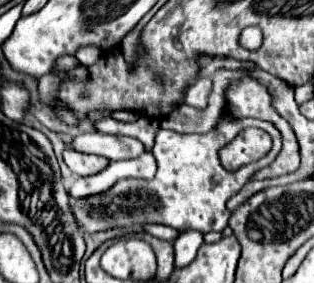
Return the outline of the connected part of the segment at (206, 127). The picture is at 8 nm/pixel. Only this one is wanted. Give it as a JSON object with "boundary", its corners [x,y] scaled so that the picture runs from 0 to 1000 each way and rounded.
{"boundary":[[[697,247],[678,279],[675,322],[666,336],[659,382],[634,389],[596,367],[576,367],[557,382],[532,417],[513,424],[513,452],[551,459],[576,473],[650,473],[666,466],[704,417],[717,389],[717,353],[710,325],[729,304],[736,283],[755,283],[768,269],[787,269],[793,254],[729,254],[729,247]]]}

